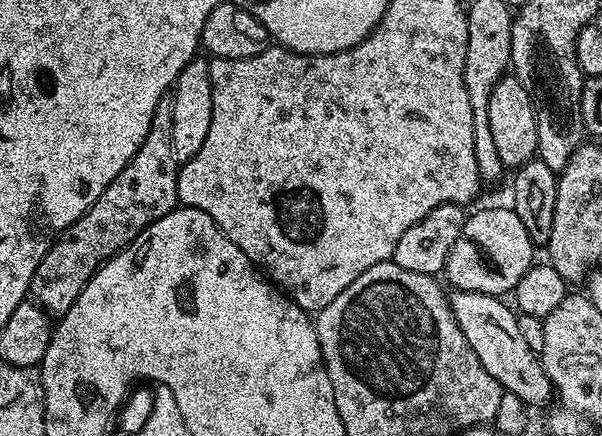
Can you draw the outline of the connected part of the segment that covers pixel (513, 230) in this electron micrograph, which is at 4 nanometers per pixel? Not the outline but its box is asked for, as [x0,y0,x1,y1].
[442,206,537,296]

